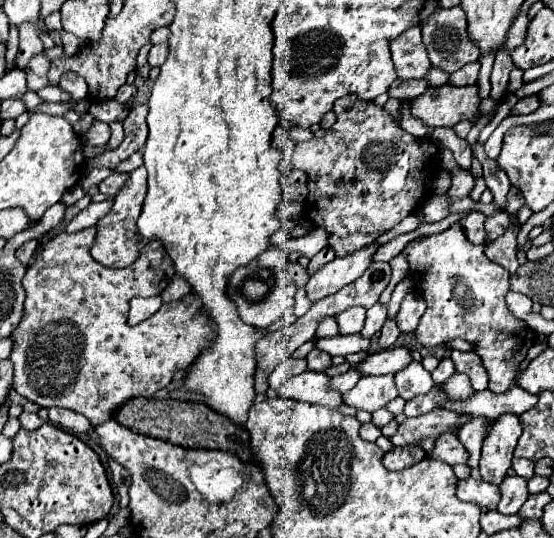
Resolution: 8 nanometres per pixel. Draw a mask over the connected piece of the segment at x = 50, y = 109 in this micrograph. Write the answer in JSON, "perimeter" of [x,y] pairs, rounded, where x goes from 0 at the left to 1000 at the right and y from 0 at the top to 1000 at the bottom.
{"perimeter":[[[78,190],[78,193],[70,193],[70,201],[52,204],[52,208],[85,208],[85,212],[106,212],[106,216],[114,216],[128,201],[128,193],[132,190],[121,190],[121,193],[88,193],[88,190]]]}

